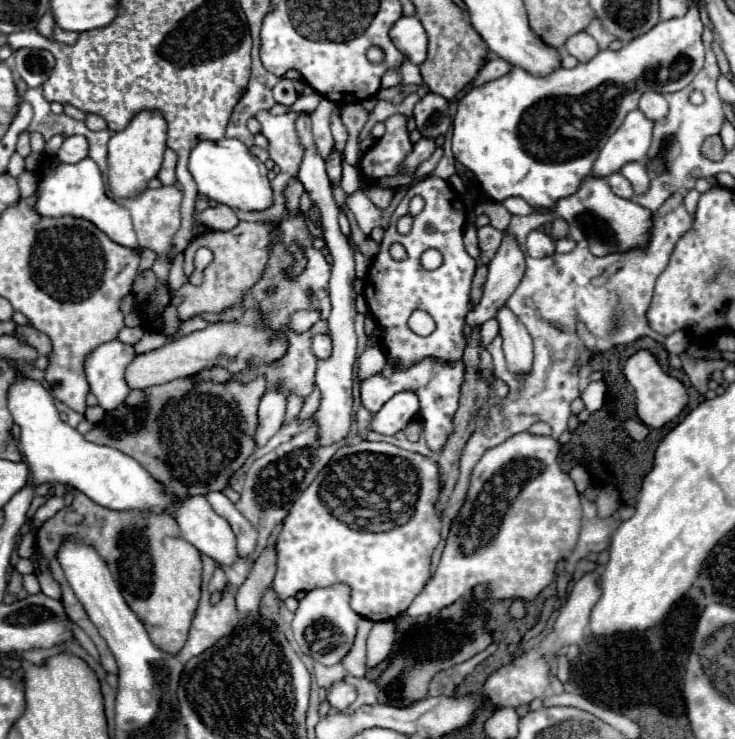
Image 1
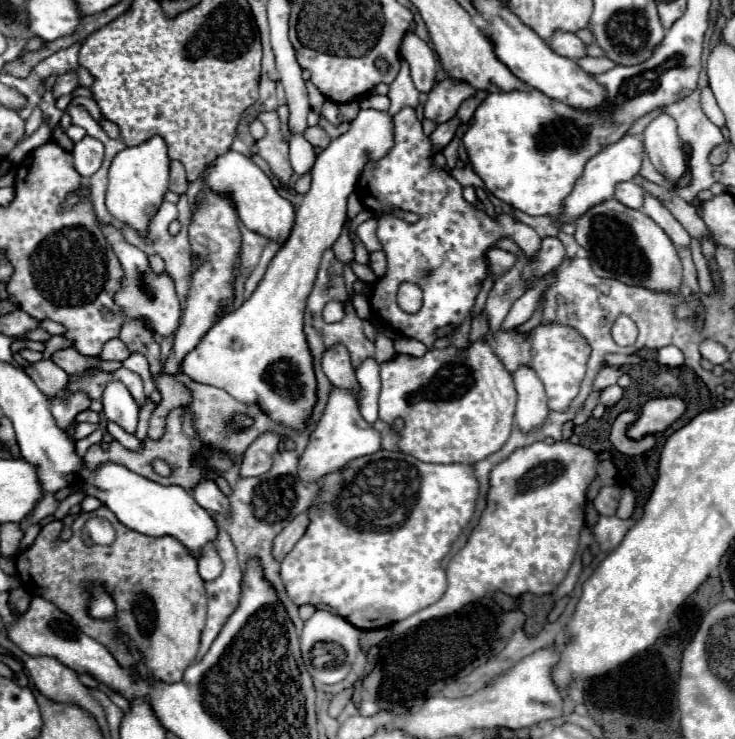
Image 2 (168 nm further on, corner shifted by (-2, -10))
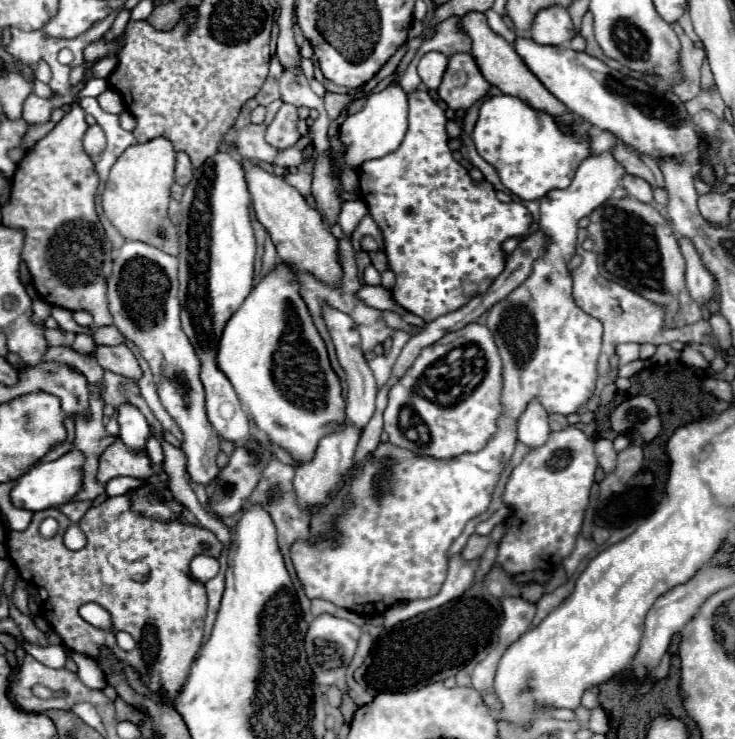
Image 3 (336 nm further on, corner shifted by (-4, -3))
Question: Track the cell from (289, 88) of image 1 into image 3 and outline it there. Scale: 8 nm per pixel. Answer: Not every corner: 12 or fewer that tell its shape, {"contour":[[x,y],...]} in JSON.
{"contour":[[283,104],[265,140],[279,150],[301,138],[297,106]]}

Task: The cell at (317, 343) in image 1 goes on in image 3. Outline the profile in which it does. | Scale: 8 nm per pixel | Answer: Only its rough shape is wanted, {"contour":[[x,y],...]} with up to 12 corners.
{"contour":[[323,308],[337,360],[347,374],[345,414],[365,428],[377,384],[353,320]]}

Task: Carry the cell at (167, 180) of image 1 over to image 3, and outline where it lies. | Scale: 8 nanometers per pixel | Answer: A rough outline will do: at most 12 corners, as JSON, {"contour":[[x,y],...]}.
{"contour":[[177,154],[175,182],[187,186],[193,176],[189,156]]}

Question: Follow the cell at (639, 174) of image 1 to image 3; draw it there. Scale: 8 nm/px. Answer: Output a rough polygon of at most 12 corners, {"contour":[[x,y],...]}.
{"contour":[[679,236],[687,262],[687,290],[697,304],[717,312],[713,276],[693,242]]}

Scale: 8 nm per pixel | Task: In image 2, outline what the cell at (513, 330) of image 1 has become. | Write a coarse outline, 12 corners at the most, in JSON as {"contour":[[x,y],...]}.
{"contour":[[529,367],[513,373],[515,425],[537,431],[547,415],[545,387]]}

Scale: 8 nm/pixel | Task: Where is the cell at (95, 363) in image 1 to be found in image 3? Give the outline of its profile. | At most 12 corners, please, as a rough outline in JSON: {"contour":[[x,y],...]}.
{"contour":[[129,402],[117,408],[119,438],[143,450],[151,432],[141,410]]}

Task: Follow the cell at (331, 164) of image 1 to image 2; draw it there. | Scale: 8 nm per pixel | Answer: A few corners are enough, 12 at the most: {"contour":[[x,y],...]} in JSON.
{"contour":[[361,109],[311,169],[253,295],[183,371],[303,431],[315,369],[303,311],[393,117]]}

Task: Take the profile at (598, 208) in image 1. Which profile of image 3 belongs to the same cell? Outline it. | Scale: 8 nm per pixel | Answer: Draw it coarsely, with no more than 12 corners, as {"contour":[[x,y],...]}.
{"contour":[[631,196],[589,214],[601,276],[701,320],[669,220]]}

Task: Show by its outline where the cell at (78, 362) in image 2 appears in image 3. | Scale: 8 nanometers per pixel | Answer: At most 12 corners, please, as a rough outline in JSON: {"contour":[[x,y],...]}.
{"contour":[[125,344],[97,346],[103,370],[139,380],[133,352]]}

